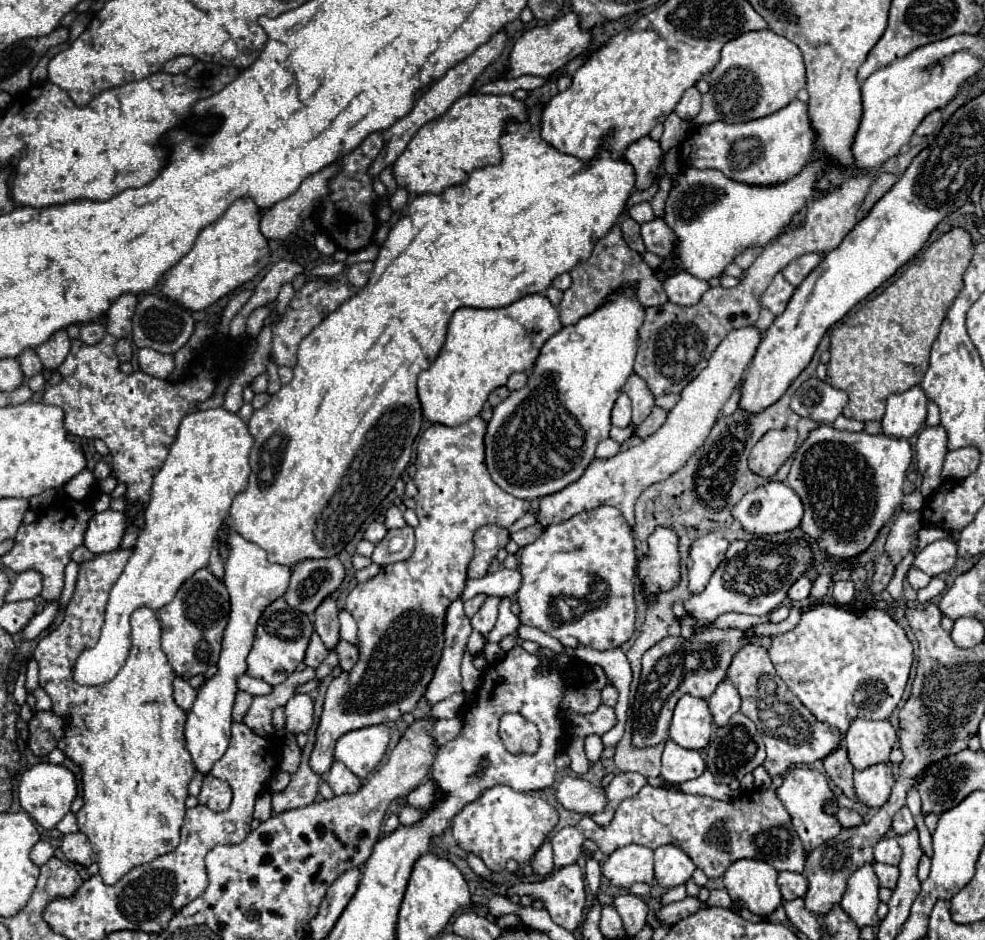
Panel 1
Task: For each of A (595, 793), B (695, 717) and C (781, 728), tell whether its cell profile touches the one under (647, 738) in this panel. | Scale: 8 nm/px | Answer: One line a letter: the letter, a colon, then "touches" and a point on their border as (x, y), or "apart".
A: apart
B: touches (676, 704)
C: touches (739, 651)

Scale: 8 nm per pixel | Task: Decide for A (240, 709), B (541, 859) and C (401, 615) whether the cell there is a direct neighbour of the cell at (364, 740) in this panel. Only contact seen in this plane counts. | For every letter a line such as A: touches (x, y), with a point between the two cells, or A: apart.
A: apart
B: apart
C: touches (351, 731)

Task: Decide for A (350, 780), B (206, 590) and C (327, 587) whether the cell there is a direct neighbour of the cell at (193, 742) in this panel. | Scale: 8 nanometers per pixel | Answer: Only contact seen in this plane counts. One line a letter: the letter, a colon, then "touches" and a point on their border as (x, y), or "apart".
A: apart
B: touches (226, 622)
C: touches (288, 582)

